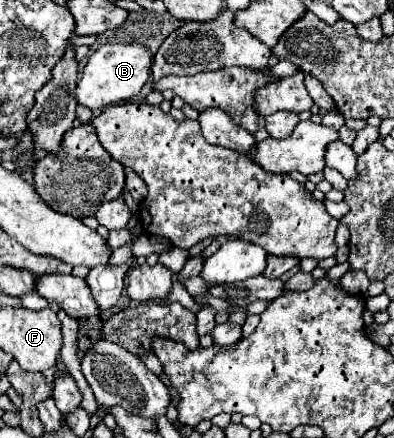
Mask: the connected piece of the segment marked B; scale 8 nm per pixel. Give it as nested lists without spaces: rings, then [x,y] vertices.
[[[101,45],[85,65],[75,89],[79,105],[97,111],[135,97],[147,83],[151,71],[151,53],[143,45]]]

